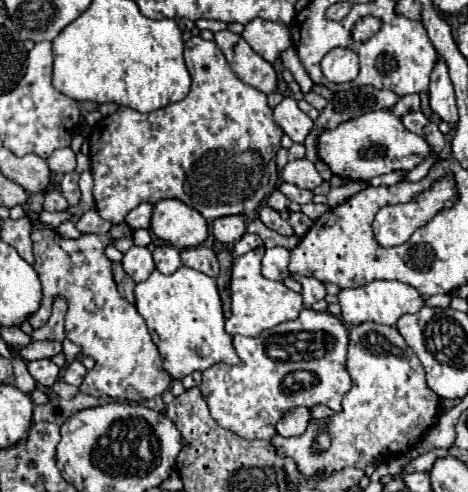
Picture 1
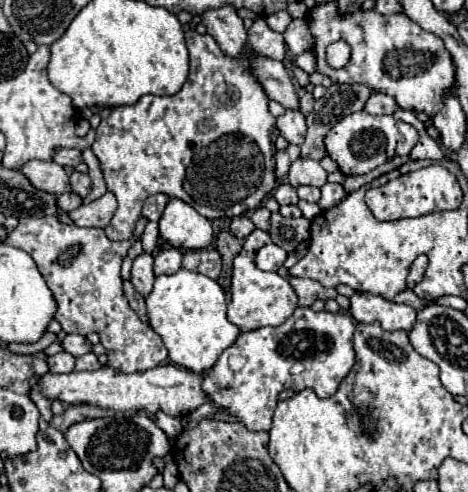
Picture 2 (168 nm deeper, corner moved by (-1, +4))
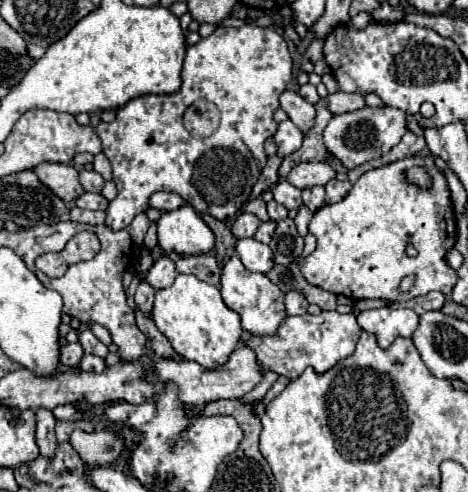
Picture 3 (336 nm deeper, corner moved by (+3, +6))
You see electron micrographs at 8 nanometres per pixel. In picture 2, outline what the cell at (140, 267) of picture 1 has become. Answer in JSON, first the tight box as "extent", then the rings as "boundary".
{"extent":[131,252,153,296],"boundary":[[[143,252],[133,260],[133,268],[131,268],[131,282],[137,288],[139,294],[147,296],[149,288],[153,288],[153,256]]]}

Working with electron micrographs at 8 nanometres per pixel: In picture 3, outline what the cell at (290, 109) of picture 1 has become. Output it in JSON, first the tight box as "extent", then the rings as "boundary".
{"extent":[273,120,305,158],"boundary":[[[285,120],[285,122],[279,124],[273,138],[277,142],[277,156],[285,158],[285,156],[289,156],[289,154],[293,154],[295,150],[301,148],[305,136],[301,134],[301,130],[291,120]]]}

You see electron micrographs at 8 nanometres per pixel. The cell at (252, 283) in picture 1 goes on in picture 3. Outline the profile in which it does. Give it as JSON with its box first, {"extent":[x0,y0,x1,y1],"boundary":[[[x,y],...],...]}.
{"extent":[221,254,287,336],"boundary":[[[233,254],[223,266],[221,296],[223,296],[223,302],[241,316],[243,330],[251,332],[253,336],[275,336],[279,324],[287,318],[285,304],[283,304],[285,294],[281,294],[281,290],[277,290],[277,286],[273,286],[273,282],[269,282],[265,274],[249,272],[241,264],[237,254]]]}

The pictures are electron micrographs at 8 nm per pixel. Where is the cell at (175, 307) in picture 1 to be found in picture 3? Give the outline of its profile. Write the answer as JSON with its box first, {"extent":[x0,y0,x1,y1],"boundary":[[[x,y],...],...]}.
{"extent":[153,274,243,368],"boundary":[[[177,274],[173,286],[157,290],[153,322],[167,336],[177,354],[185,360],[199,362],[205,368],[223,366],[233,354],[243,332],[239,314],[225,306],[219,288],[195,278],[193,274]]]}

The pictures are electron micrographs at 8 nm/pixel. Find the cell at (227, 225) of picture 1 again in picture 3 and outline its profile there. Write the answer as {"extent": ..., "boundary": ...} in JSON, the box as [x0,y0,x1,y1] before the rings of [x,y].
{"extent":[231,212,261,238],"boundary":[[[241,212],[241,214],[235,218],[235,222],[233,222],[233,226],[231,226],[231,232],[233,232],[235,238],[251,238],[251,236],[257,232],[259,224],[261,224],[261,220],[259,220],[255,214]]]}

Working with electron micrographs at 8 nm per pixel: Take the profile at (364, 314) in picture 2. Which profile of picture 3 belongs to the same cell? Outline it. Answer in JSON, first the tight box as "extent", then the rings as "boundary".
{"extent":[357,308,419,348],"boundary":[[[379,308],[361,312],[357,322],[365,332],[375,334],[381,348],[389,348],[397,336],[411,338],[419,326],[419,316],[409,308]]]}

